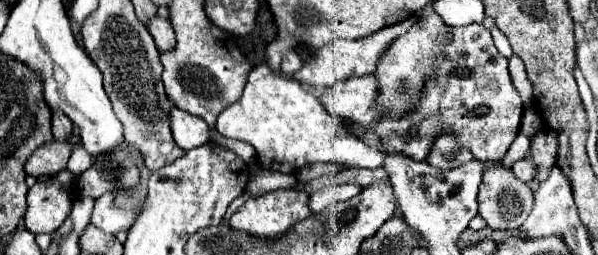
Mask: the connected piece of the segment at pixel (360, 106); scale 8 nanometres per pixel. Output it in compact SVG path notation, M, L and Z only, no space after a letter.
M373 74L355 76L351 80L339 80L327 88L321 96L323 106L339 120L369 126L385 110L377 104L379 84Z

